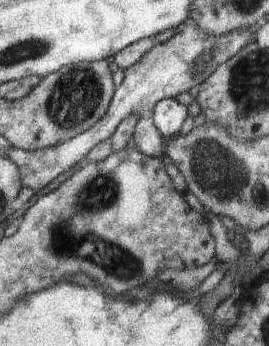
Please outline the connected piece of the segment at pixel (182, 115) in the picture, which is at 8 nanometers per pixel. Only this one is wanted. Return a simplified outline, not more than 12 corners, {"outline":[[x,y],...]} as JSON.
{"outline":[[163,99],[152,120],[164,139],[177,136],[188,118],[188,108]]}

